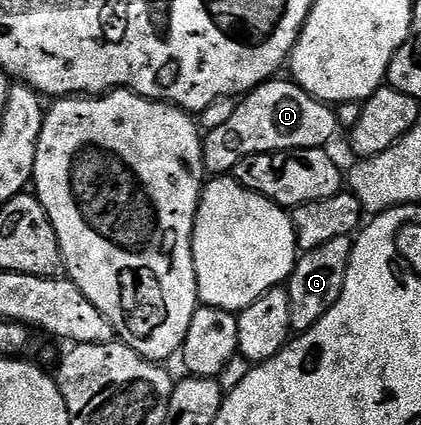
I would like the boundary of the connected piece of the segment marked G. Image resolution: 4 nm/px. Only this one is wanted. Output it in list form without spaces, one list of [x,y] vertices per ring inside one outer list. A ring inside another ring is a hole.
[[[338,236],[334,240],[326,240],[313,250],[305,250],[296,259],[296,267],[288,277],[286,289],[290,296],[290,324],[293,331],[309,330],[342,296],[342,288],[346,284],[346,272],[352,255],[353,239],[349,236]]]

